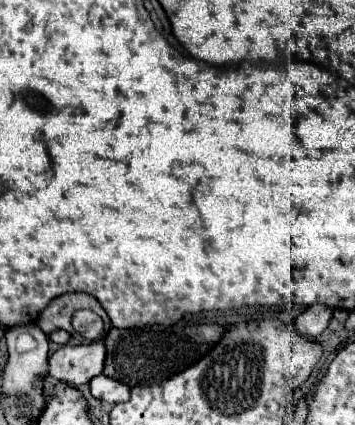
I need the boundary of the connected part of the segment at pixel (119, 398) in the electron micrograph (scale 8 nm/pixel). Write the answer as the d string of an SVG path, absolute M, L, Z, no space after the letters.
M103 374L95 376L91 382L91 394L99 400L105 400L105 402L111 402L111 404L119 404L119 402L127 402L131 398L131 390L121 384L121 382L115 382L113 378L107 378Z

